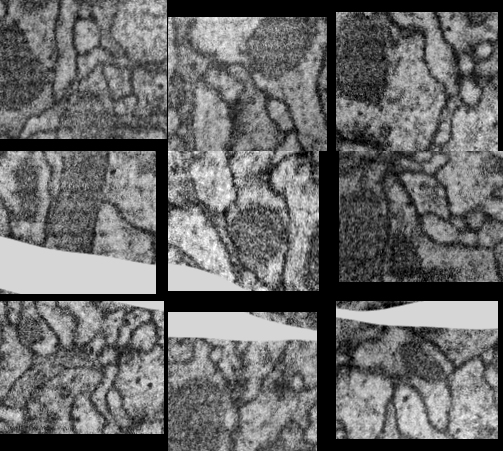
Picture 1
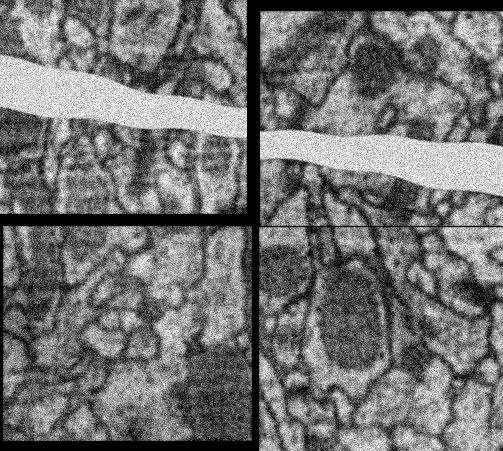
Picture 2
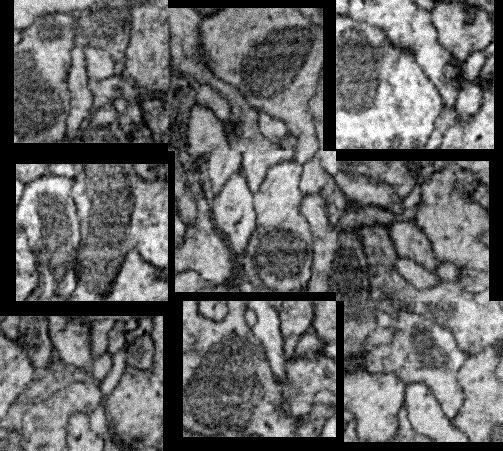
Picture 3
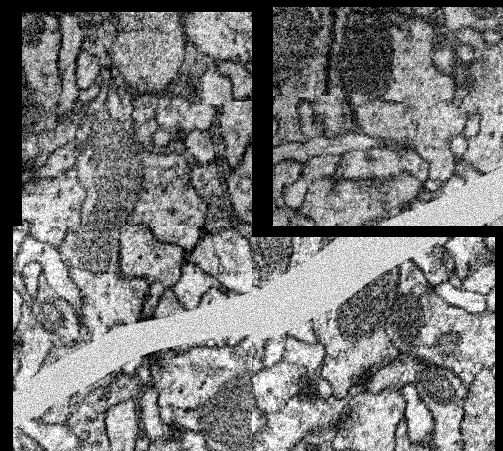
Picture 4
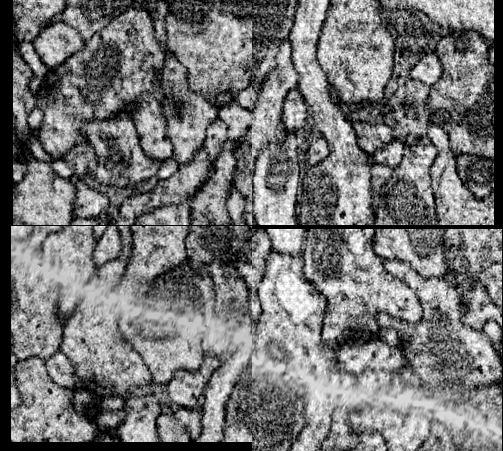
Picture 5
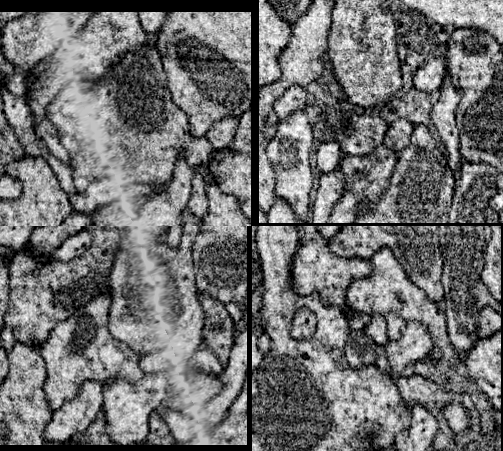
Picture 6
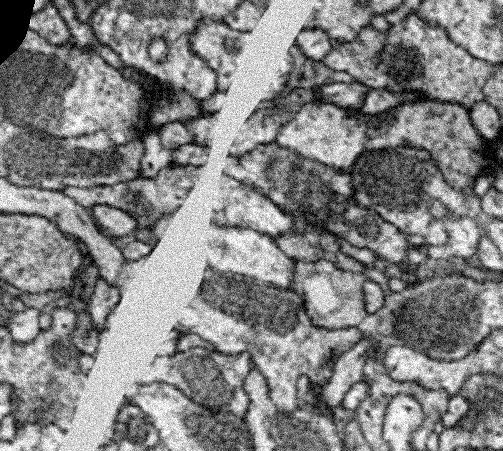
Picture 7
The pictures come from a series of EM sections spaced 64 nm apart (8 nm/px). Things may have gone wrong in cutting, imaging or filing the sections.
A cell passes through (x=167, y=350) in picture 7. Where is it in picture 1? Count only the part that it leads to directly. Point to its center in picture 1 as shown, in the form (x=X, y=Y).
(x=119, y=81)

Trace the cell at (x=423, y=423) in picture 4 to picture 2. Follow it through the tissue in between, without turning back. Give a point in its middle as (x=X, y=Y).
(x=427, y=450)

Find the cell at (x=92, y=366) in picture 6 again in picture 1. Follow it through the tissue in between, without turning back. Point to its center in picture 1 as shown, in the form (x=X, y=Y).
(x=403, y=355)

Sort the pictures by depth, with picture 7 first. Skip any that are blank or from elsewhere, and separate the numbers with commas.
7, 5, 2, 6, 3, 1, 4

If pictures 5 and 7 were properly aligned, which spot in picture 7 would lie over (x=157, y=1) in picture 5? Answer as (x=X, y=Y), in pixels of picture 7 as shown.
(x=74, y=34)

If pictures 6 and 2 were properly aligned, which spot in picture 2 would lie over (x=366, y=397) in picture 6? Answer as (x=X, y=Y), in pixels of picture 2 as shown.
(x=138, y=383)

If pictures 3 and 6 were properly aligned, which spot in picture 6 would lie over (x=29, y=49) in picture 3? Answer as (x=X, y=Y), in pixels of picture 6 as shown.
(x=497, y=62)

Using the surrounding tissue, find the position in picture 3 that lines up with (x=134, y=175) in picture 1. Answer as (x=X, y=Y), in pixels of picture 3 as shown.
(x=161, y=215)

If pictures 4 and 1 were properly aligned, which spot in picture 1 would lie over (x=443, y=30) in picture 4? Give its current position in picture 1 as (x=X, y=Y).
(x=438, y=35)

